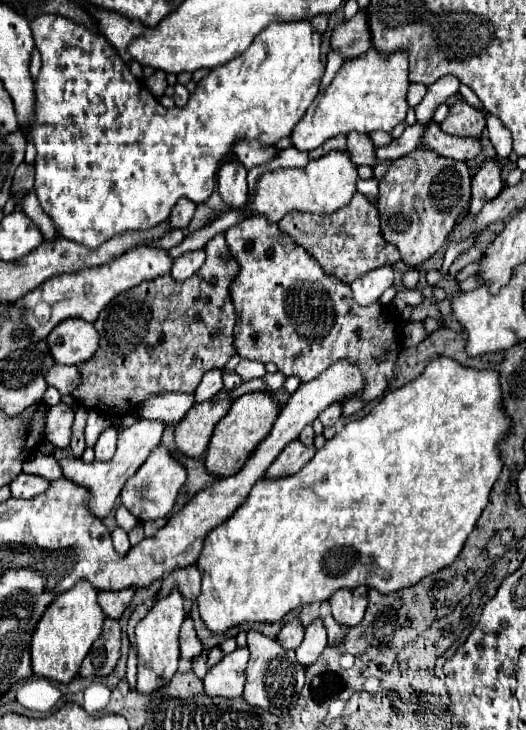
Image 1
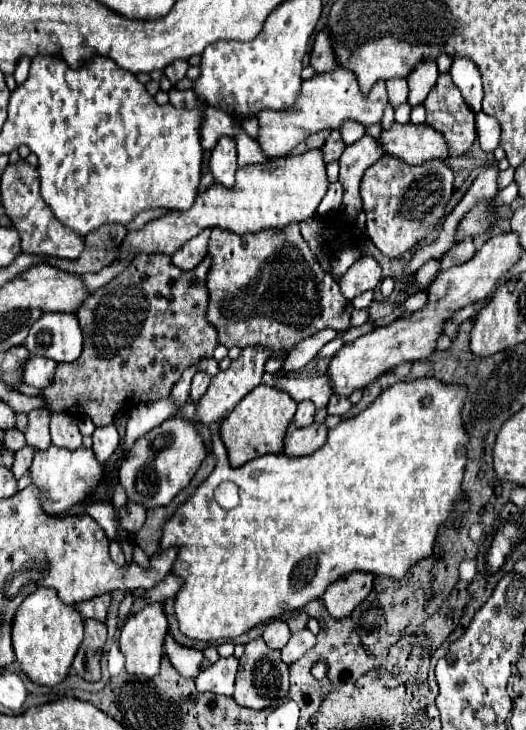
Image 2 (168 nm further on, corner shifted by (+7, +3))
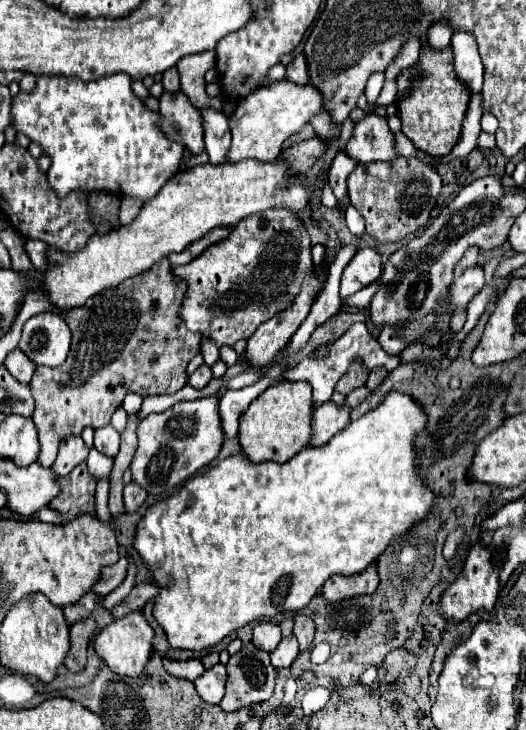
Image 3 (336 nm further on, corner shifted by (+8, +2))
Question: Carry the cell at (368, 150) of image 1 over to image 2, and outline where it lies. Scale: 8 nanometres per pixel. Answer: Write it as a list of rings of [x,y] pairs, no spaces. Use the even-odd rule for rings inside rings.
[[[331,131],[329,137],[325,139],[325,145],[321,147],[321,153],[323,153],[323,157],[325,157],[325,163],[337,161],[337,159],[341,157],[343,149],[345,149],[345,143],[343,143],[341,135],[339,135],[337,131]]]

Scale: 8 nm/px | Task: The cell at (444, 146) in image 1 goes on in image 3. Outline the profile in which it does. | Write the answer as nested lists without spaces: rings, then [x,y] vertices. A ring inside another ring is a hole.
[[[368,114],[362,122],[354,126],[354,136],[344,148],[344,152],[360,162],[380,162],[398,158],[396,140],[388,128],[386,116]]]

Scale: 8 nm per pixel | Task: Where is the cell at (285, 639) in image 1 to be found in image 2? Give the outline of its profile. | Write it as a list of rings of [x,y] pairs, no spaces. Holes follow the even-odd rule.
[[[275,619],[275,621],[267,623],[265,629],[263,629],[263,635],[261,635],[261,639],[263,639],[271,649],[283,649],[283,647],[287,645],[289,637],[291,637],[291,631],[289,631],[287,623],[281,621],[281,619]]]

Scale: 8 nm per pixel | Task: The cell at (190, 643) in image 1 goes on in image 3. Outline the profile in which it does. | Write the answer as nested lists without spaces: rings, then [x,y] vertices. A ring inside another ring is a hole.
[[[164,658],[164,670],[166,670],[170,676],[176,676],[176,678],[196,680],[198,676],[202,676],[204,666],[202,666],[200,660],[184,660],[184,662],[178,662],[178,660],[168,660],[168,658]]]

